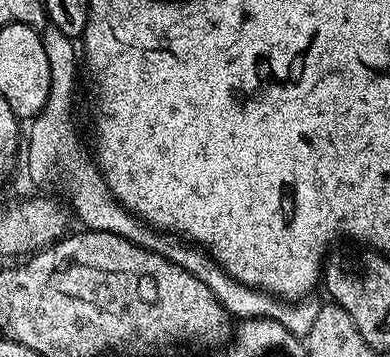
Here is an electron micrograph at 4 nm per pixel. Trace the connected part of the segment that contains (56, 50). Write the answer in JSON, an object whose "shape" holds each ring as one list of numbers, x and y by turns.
{"shape":[[52,41,45,42,44,48,50,61,50,97,29,126,32,127,28,131,29,177,40,187,46,186,47,183,68,183,72,192,69,193,67,202,75,218,77,215,87,230,118,233,118,237,126,237,126,241,134,241,134,245,165,255,170,262,194,273,194,277,205,283,214,293,214,297,218,297,220,304,228,310,228,314,237,320,277,319,282,325,286,325,286,329,290,329,290,333,306,337,321,309,321,304,315,303,315,298,285,301,277,299,275,295,269,295,259,287,247,287,245,283,239,283,234,277,227,275,224,268,207,251,189,245,175,235,157,231,136,216,129,215,124,207,117,203,108,189,108,183,100,174,99,166,94,165,89,154,87,157,79,137,76,136,76,119,72,116,72,94,76,91,76,63,72,60,72,51,68,47,59,47]]}

